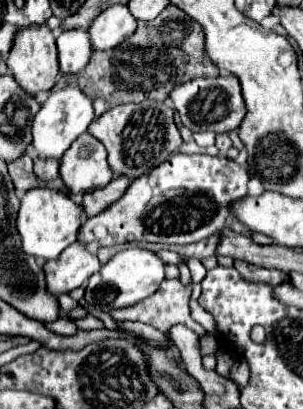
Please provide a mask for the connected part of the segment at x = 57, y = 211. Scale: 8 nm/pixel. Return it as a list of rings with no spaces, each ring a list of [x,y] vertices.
[[[33,187],[21,197],[17,231],[21,235],[21,249],[25,255],[31,255],[41,263],[57,259],[65,247],[75,243],[79,227],[81,227],[81,207],[73,199],[65,197],[65,193],[57,193],[47,187]]]

